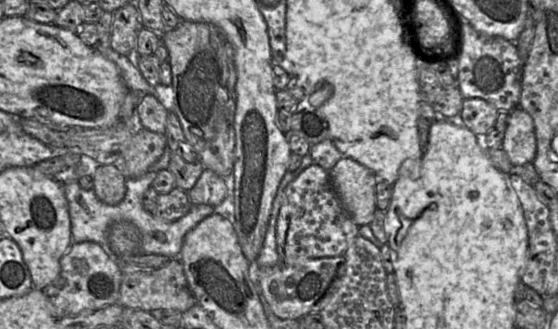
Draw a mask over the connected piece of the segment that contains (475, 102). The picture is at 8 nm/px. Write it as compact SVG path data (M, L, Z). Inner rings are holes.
M481 98L463 100L460 116L467 128L476 135L486 135L495 129L499 110Z

